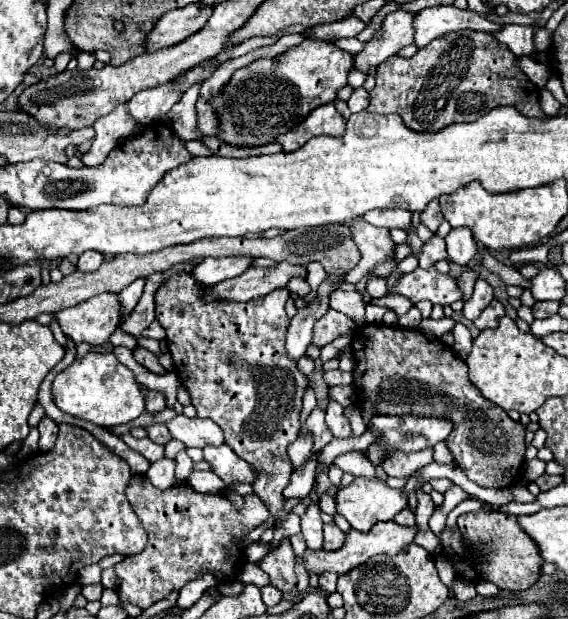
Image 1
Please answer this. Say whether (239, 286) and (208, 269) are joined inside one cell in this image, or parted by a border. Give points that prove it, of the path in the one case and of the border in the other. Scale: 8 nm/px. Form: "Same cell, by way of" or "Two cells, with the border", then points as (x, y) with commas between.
Two cells, with the border (206, 289), (212, 285), (219, 284), (219, 282), (223, 282), (223, 280), (241, 276), (243, 272), (252, 268)

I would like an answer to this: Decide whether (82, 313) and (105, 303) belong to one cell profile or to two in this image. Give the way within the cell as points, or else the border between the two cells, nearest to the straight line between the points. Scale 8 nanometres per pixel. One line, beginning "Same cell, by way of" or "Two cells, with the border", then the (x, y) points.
Same cell, by way of (93, 310)

